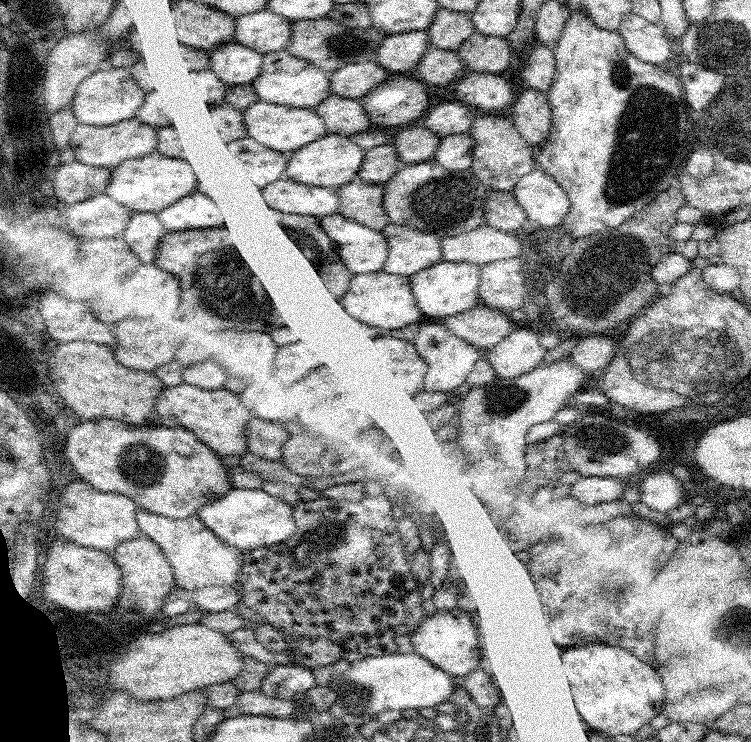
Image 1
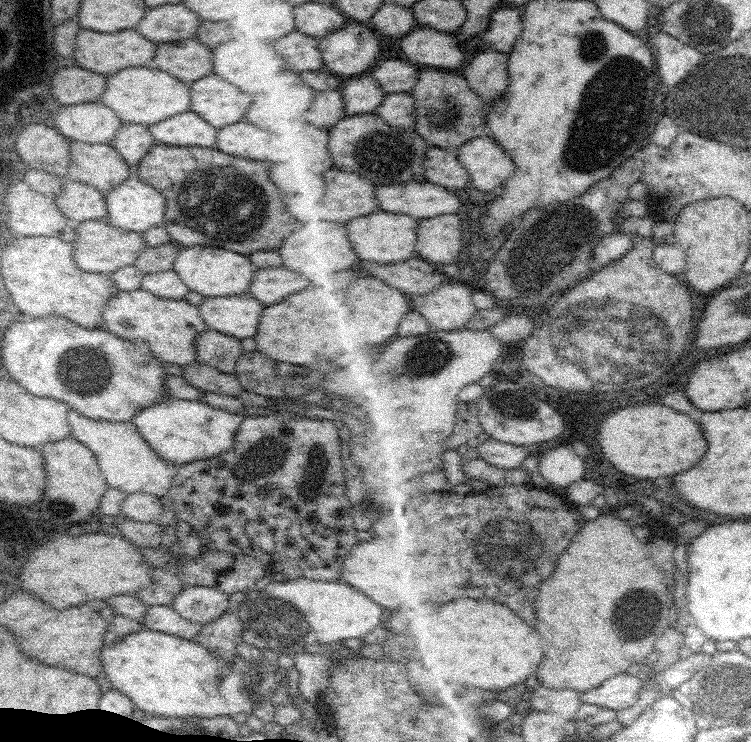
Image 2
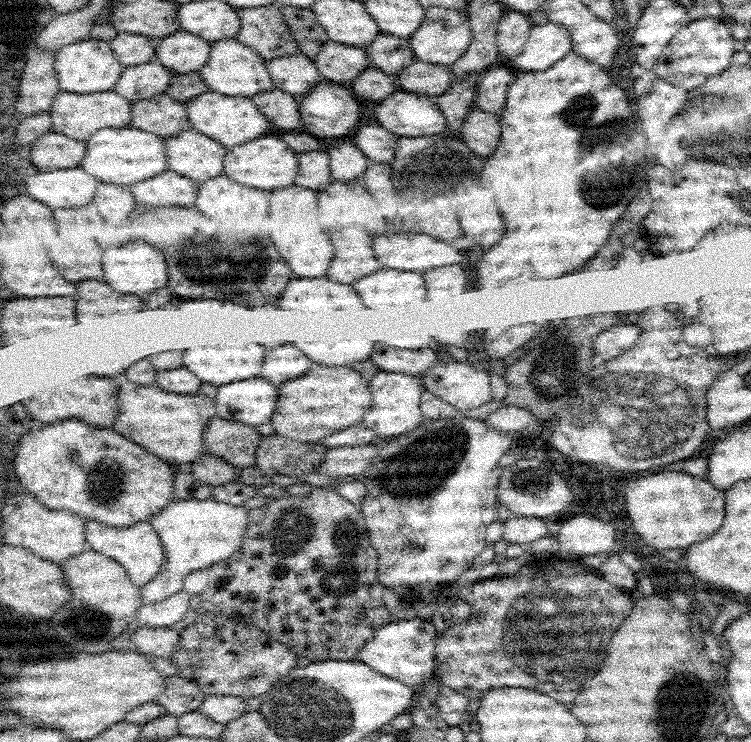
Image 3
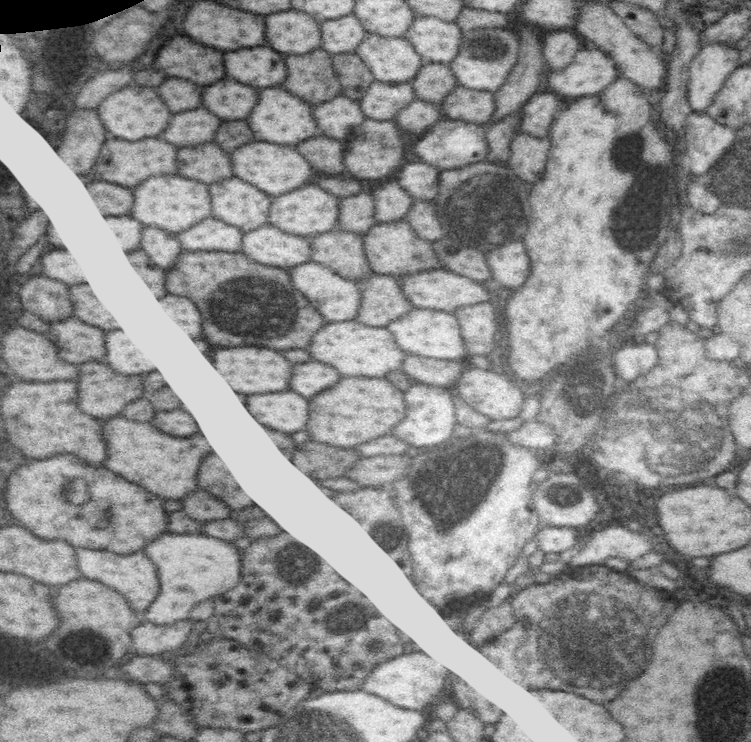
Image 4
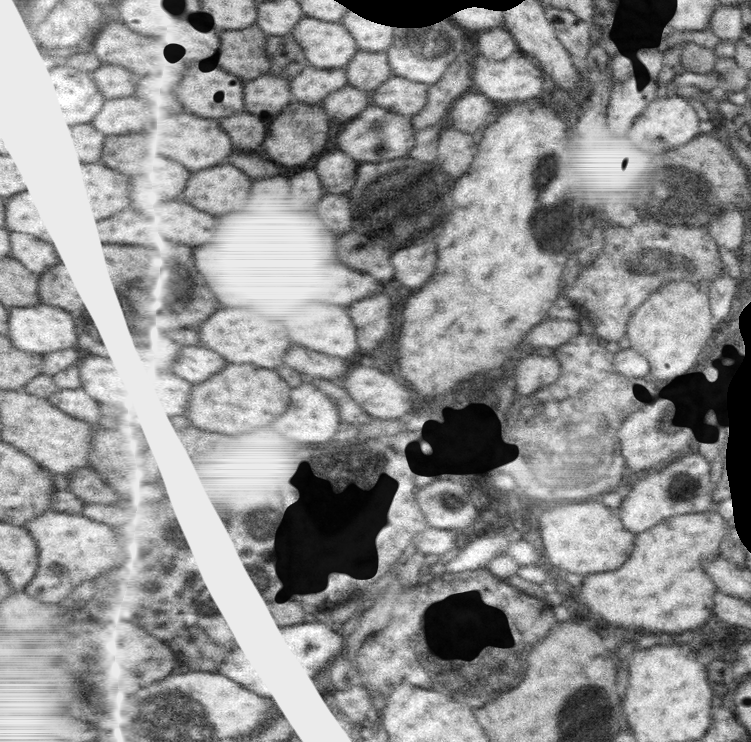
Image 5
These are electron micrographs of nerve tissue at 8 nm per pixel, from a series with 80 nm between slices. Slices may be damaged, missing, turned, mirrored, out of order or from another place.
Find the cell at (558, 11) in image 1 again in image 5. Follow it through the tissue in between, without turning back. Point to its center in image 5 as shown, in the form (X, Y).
(498, 44)

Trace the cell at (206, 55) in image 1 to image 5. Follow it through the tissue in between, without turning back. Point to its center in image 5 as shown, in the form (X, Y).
(114, 81)

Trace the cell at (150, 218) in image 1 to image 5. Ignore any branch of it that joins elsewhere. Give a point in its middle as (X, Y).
(37, 255)

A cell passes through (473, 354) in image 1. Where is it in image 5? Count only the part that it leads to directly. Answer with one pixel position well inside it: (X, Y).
(312, 420)

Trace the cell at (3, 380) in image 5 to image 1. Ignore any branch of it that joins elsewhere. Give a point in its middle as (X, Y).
(140, 346)

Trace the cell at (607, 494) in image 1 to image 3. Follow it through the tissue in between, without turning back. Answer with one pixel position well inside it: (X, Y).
(522, 531)

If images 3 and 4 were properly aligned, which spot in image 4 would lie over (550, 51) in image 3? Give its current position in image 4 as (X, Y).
(599, 75)

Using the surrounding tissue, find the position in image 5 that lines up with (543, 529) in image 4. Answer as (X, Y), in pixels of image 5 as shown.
(430, 531)

